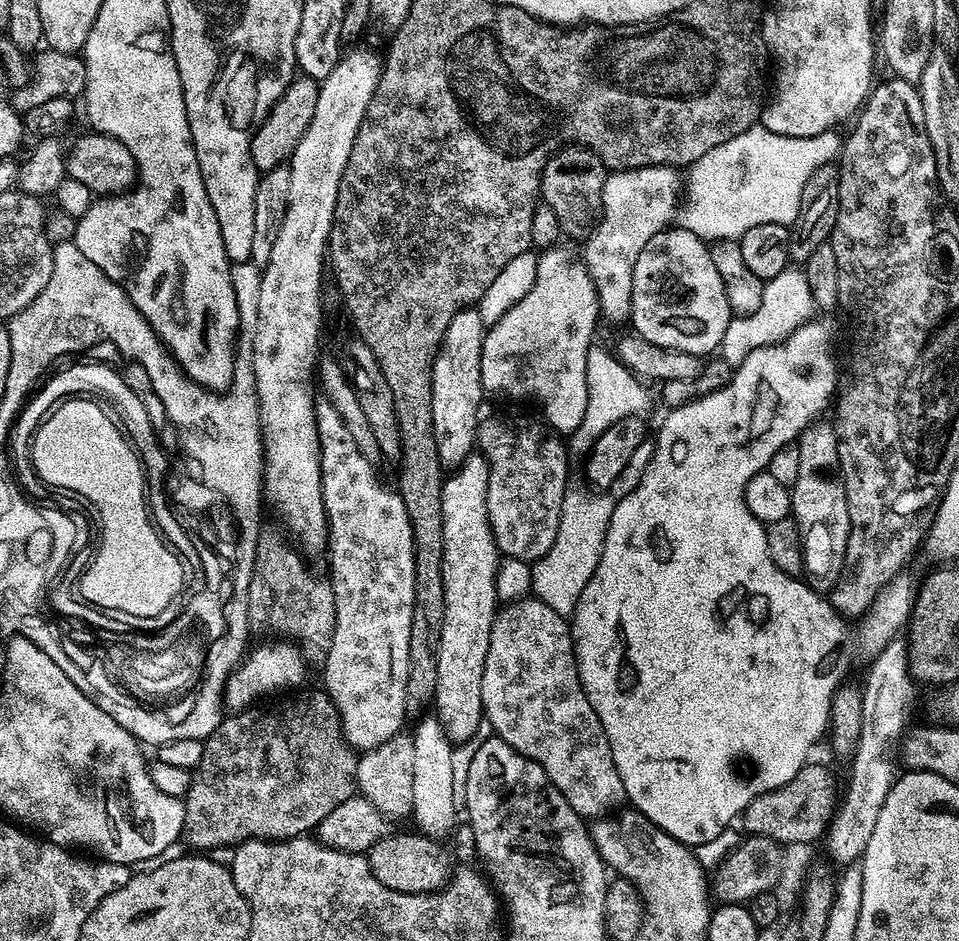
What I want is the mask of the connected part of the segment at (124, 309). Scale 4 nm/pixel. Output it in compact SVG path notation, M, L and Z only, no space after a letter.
M75 242L53 247L50 282L46 282L46 290L42 290L42 294L38 294L38 298L30 302L30 306L26 306L19 316L7 321L10 378L6 378L6 392L14 387L27 386L32 376L36 376L36 372L48 364L48 359L56 356L56 352L68 352L68 348L80 348L80 344L92 344L92 340L98 341L98 344L74 350L78 368L102 367L112 372L116 379L127 379L126 364L113 354L108 340L126 359L137 360L144 367L148 375L147 387L150 392L160 392L160 396L164 396L164 404L168 404L168 412L172 412L172 425L180 428L180 436L184 436L188 452L196 456L204 479L222 493L222 498L226 498L232 508L236 508L236 516L240 516L242 526L238 566L248 572L252 571L252 556L256 553L262 527L260 504L262 508L264 448L254 382L254 334L258 330L261 271L257 264L251 262L233 263L230 270L238 302L240 330L232 384L223 392L211 392L185 376L180 365L156 337L156 331L148 327L148 319L140 315L123 288L106 278L106 274L102 274L102 270L98 270L98 266L94 266L94 262L90 262L90 258L78 250Z

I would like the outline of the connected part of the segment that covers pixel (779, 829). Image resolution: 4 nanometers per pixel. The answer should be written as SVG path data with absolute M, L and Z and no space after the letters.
M809 762L804 765L786 786L778 786L778 790L770 790L750 806L742 814L745 833L753 836L769 836L777 840L782 846L788 844L812 844L823 837L828 831L828 825L838 806L838 790L836 794L836 780L828 768L820 764Z

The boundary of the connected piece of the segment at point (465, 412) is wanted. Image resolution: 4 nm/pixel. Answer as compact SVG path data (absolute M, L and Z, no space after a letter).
M479 307L464 308L454 314L432 363L434 446L438 448L438 458L444 466L462 463L477 447L476 430L480 427L482 416L480 403L486 400L480 369L485 331Z

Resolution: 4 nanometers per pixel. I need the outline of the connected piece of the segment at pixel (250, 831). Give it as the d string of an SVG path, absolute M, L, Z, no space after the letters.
M323 690L317 692L304 692L293 700L285 702L281 708L268 708L265 712L252 712L245 710L223 717L221 724L208 735L202 750L202 762L199 768L192 772L192 781L187 794L182 797L184 801L184 830L182 840L192 850L212 850L208 848L224 848L244 843L249 838L287 838L302 836L311 833L334 810L334 806L342 806L357 791L356 787L356 761L357 749L351 748L340 731L340 715L328 693Z

